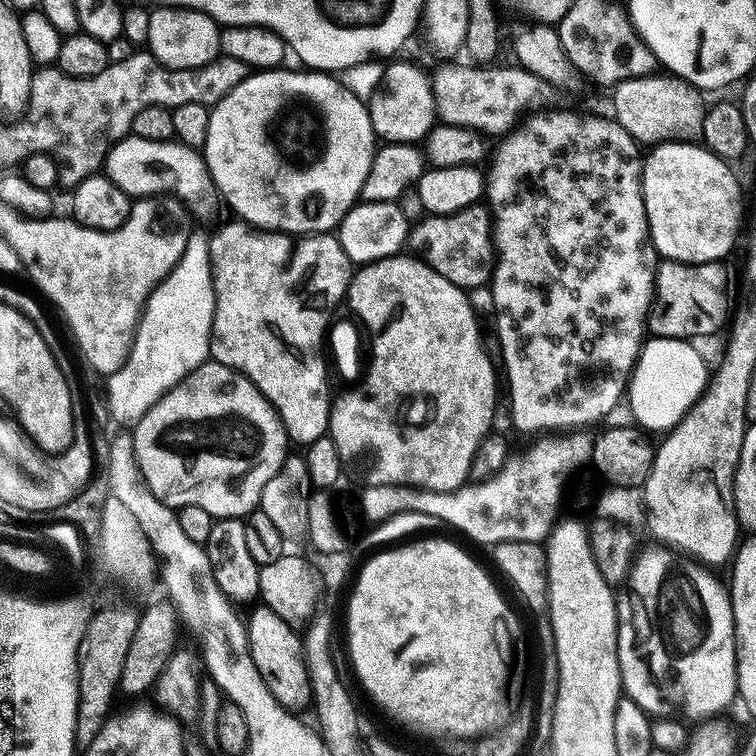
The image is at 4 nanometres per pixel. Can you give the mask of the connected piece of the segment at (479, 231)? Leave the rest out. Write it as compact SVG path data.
M481 203L472 204L469 207L455 212L452 215L433 216L427 215L424 220L411 227L409 231L409 247L413 251L424 250L423 257L432 268L438 270L447 281L453 282L459 288L473 290L482 285L484 287L491 281L495 271L496 251L492 235L492 215L491 211Z

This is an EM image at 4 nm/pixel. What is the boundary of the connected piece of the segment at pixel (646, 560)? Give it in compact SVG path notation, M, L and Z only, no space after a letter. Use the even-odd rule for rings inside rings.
M655 547L635 563L630 577L632 593L628 601L625 604L623 601L618 608L620 643L616 653L620 659L620 682L627 699L633 700L649 717L704 722L724 714L732 699L735 701L738 696L732 598L729 589L725 585L723 588L708 573L711 571L707 567L696 562L685 562L667 547Z

